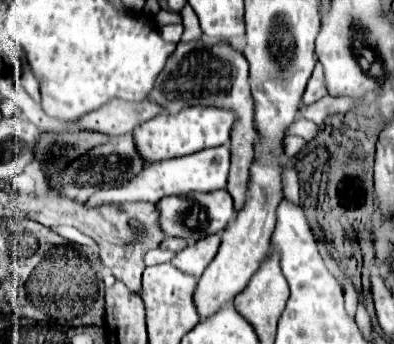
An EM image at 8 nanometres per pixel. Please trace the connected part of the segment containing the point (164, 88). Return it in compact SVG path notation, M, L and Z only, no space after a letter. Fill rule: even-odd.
M203 40L179 42L175 52L169 56L167 66L157 76L157 84L151 92L151 100L161 104L167 112L175 114L181 106L219 106L231 108L237 114L235 128L231 130L231 172L229 172L229 194L235 200L235 208L239 210L245 202L245 190L249 180L249 166L253 162L253 144L257 132L253 128L253 98L249 94L249 62L245 56L231 48L227 42L217 42L209 46Z

